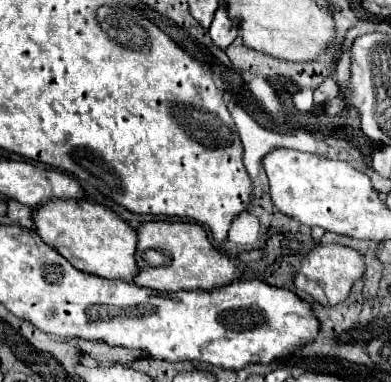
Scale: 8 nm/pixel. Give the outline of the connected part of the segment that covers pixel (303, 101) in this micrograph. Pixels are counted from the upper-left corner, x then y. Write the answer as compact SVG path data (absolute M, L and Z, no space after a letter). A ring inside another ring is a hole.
M301 87L295 95L301 95L299 101L297 101L297 109L299 109L299 111L311 111L311 107L313 107L313 97L311 97L313 91Z

